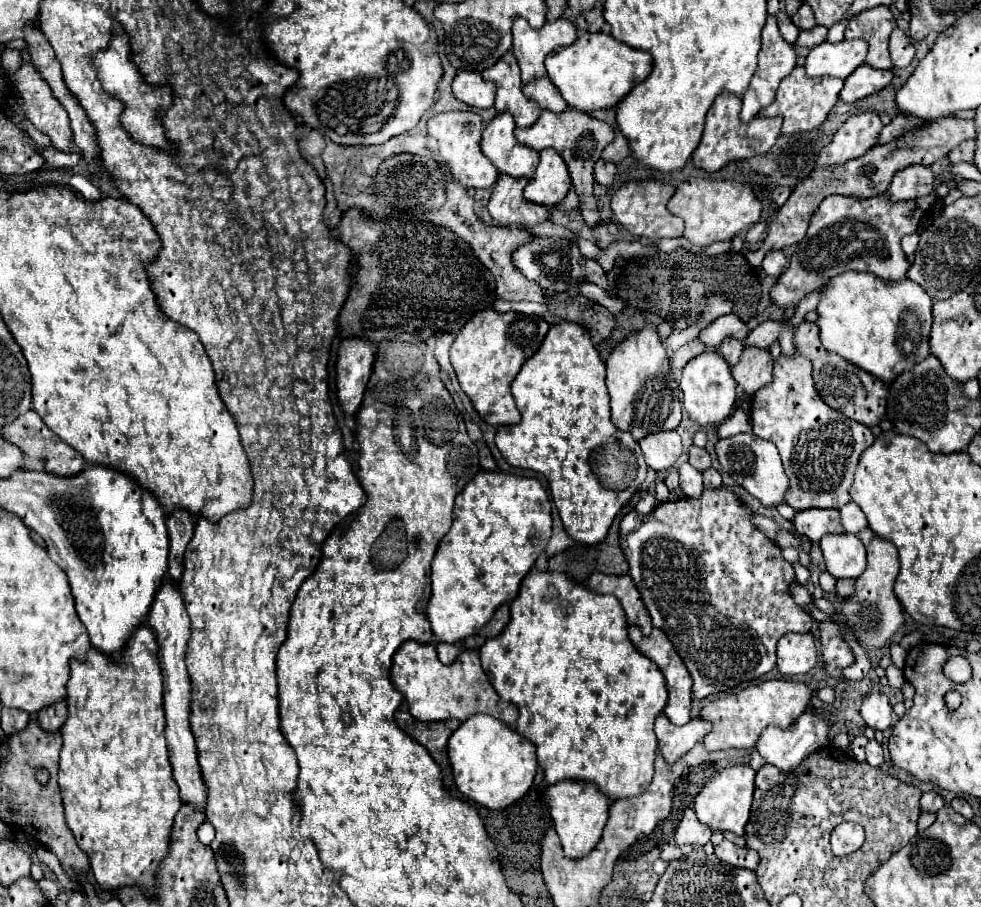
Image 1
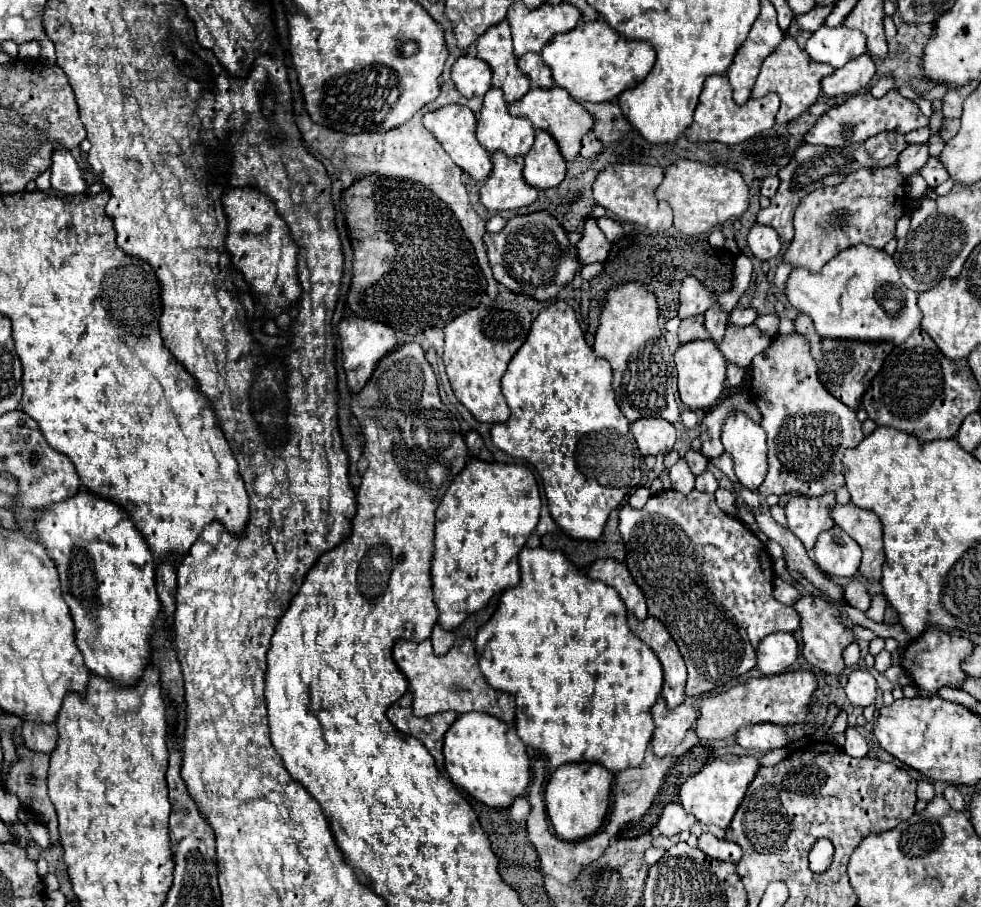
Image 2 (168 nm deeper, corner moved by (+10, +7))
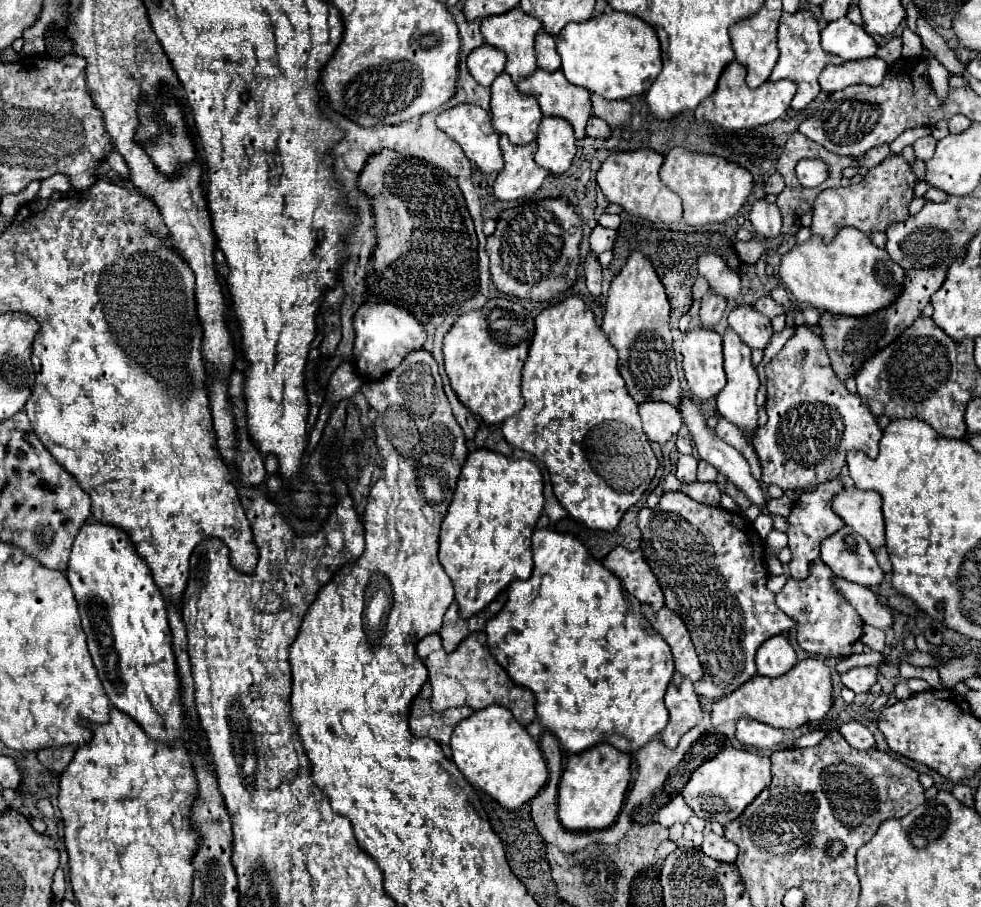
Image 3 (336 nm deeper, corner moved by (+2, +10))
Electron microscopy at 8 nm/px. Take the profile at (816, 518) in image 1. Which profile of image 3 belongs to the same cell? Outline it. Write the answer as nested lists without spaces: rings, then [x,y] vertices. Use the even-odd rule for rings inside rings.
[[[847,464],[843,467],[839,478],[831,480],[831,482],[825,482],[821,486],[817,486],[815,490],[811,492],[803,492],[799,496],[799,500],[795,502],[787,522],[789,522],[789,530],[787,530],[787,536],[789,536],[789,550],[793,554],[793,560],[789,562],[789,570],[791,570],[791,576],[795,580],[801,580],[807,576],[809,572],[809,562],[813,562],[819,554],[819,544],[823,538],[835,534],[841,526],[843,526],[843,520],[831,510],[831,500],[837,492],[841,492],[845,486],[843,486],[843,478],[849,475]]]

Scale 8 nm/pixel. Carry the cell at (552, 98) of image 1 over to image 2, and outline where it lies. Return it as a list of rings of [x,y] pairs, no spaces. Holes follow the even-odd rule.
[[[525,53],[519,57],[519,67],[521,71],[529,77],[531,85],[537,85],[537,87],[549,87],[549,85],[555,85],[553,77],[551,77],[551,71],[549,67],[543,63],[541,55],[539,53]]]

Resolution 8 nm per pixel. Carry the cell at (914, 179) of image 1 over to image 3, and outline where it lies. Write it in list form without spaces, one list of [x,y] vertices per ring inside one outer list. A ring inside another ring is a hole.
[[[923,136],[923,138],[919,138],[915,144],[913,144],[913,148],[915,148],[915,156],[919,158],[919,160],[929,160],[931,156],[933,156],[933,152],[935,152],[935,140],[933,140],[933,136]]]

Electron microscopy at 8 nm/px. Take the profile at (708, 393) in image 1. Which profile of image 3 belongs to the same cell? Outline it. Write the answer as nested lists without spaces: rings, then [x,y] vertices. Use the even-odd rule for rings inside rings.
[[[695,328],[685,334],[681,354],[691,394],[699,400],[715,398],[727,384],[721,336],[715,330]]]

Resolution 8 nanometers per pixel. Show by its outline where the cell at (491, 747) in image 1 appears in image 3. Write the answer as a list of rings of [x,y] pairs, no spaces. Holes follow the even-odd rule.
[[[489,706],[461,720],[451,736],[453,762],[471,786],[481,788],[503,808],[517,810],[547,782],[547,766],[537,742],[503,706]]]

